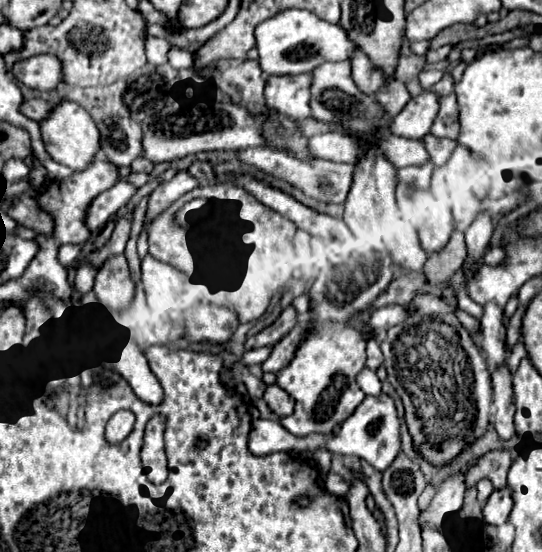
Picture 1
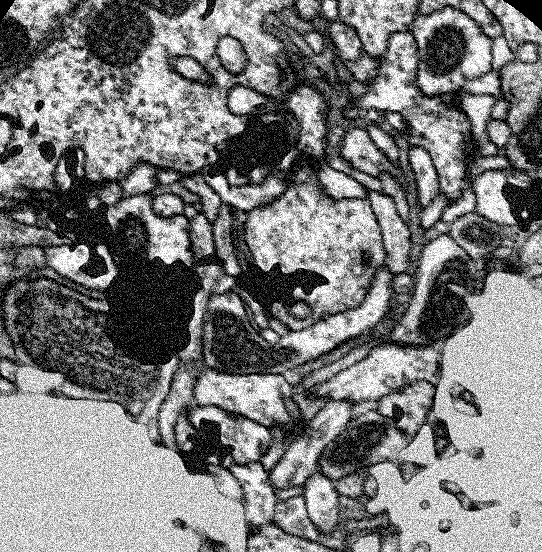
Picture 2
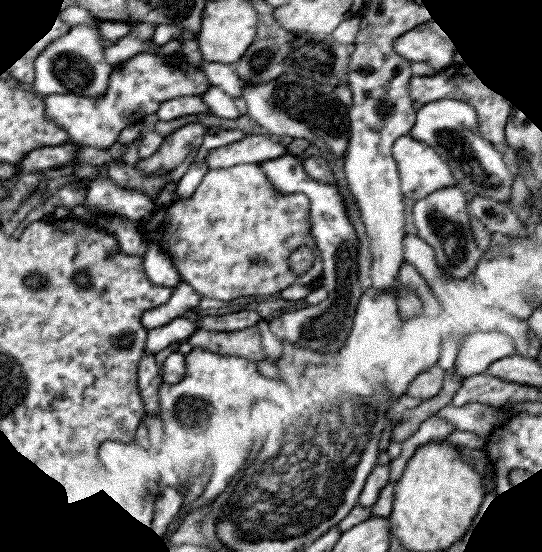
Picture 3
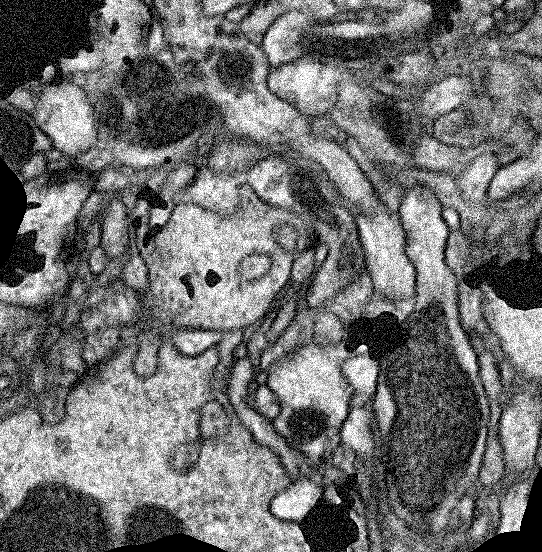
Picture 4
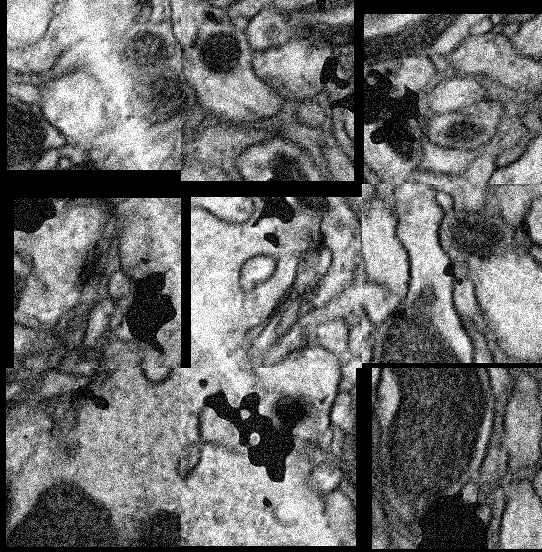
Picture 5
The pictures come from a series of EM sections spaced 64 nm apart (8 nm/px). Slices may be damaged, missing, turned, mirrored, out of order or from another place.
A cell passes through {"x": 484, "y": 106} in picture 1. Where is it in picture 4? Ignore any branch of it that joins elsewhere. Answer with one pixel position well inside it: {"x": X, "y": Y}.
{"x": 514, "y": 97}

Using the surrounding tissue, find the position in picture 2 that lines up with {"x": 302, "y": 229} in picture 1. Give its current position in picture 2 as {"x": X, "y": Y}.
{"x": 292, "y": 336}

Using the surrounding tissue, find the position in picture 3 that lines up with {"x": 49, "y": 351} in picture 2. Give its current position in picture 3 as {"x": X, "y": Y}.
{"x": 314, "y": 504}

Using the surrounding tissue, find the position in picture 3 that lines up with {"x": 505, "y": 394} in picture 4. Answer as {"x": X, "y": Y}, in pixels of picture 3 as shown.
{"x": 364, "y": 520}

